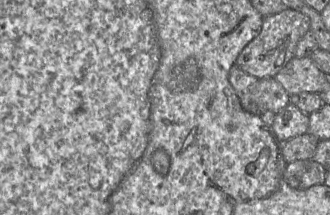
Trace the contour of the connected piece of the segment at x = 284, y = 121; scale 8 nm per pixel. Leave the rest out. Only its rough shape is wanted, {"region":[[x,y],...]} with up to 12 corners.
{"region":[[291,103],[270,117],[280,143],[307,133],[309,114]]}

